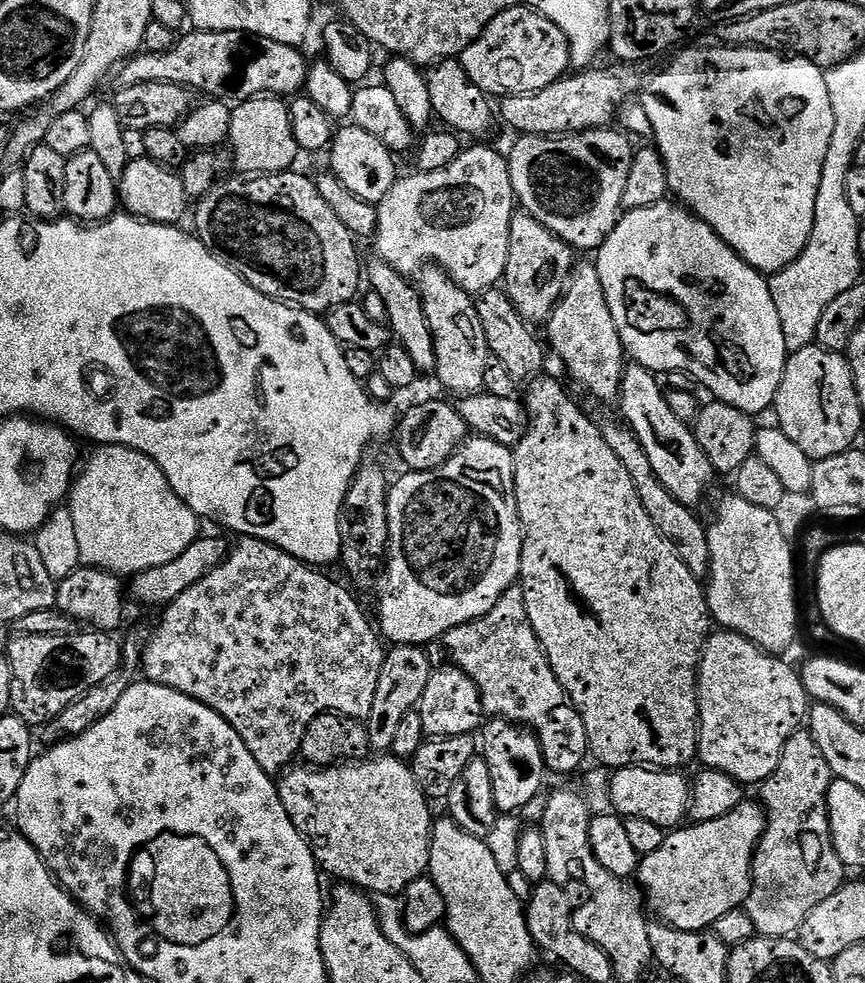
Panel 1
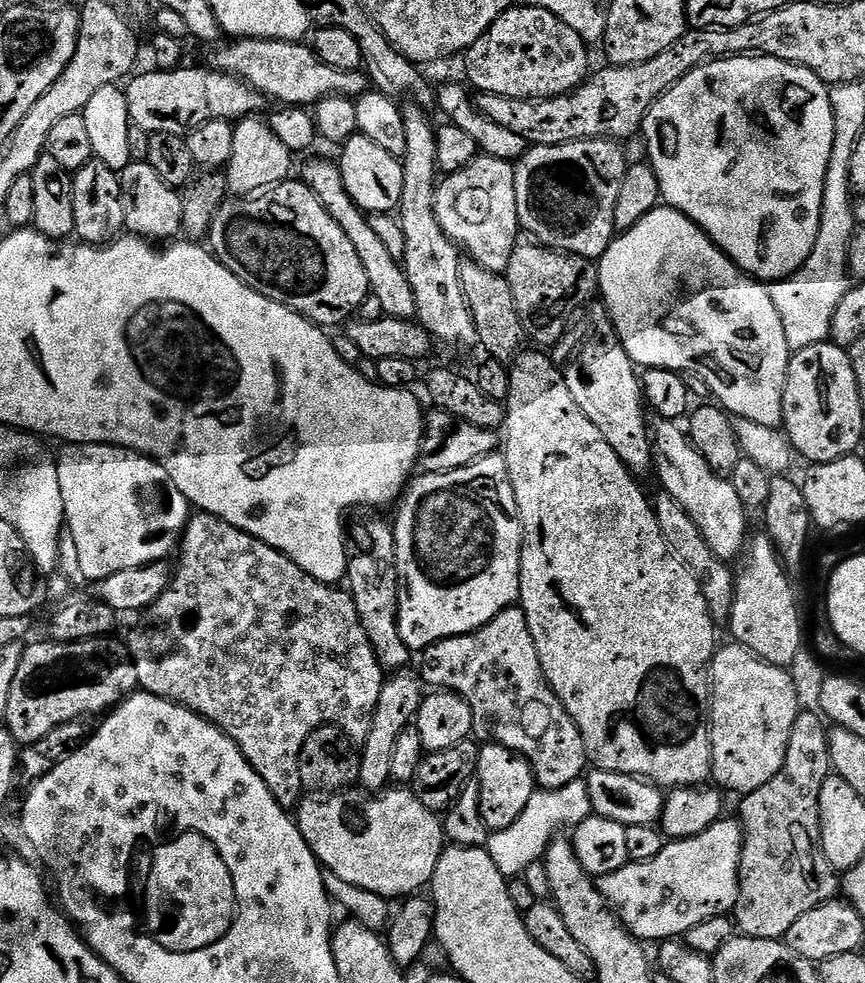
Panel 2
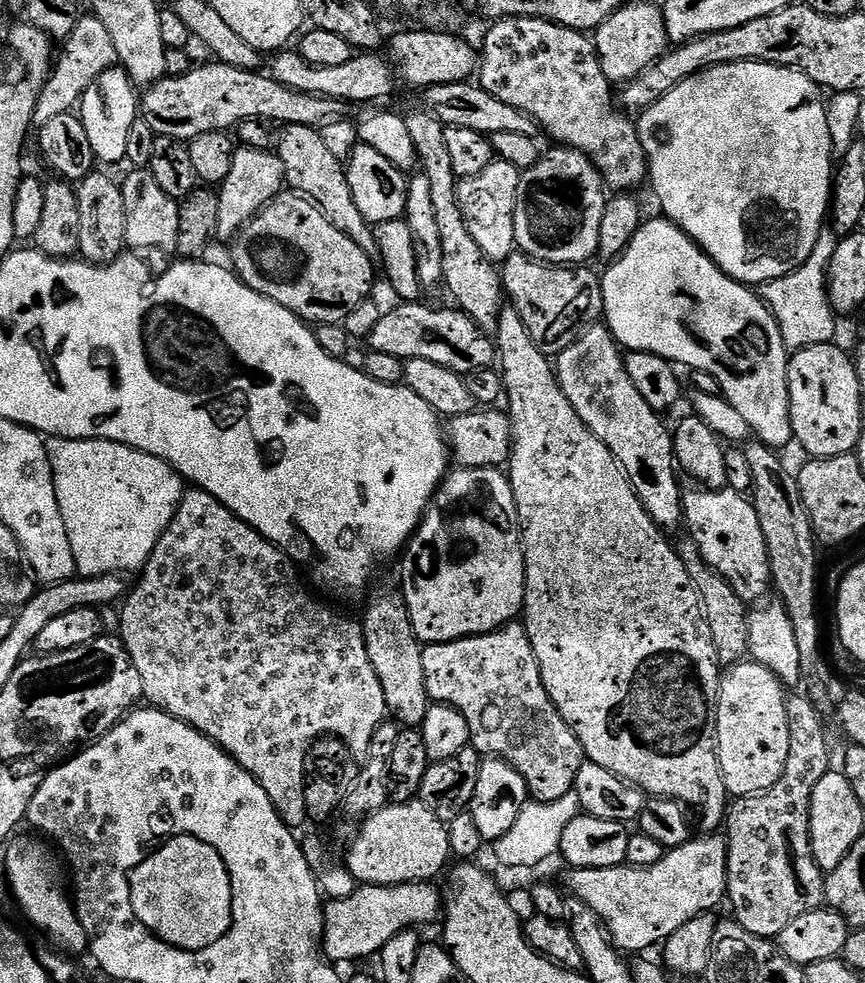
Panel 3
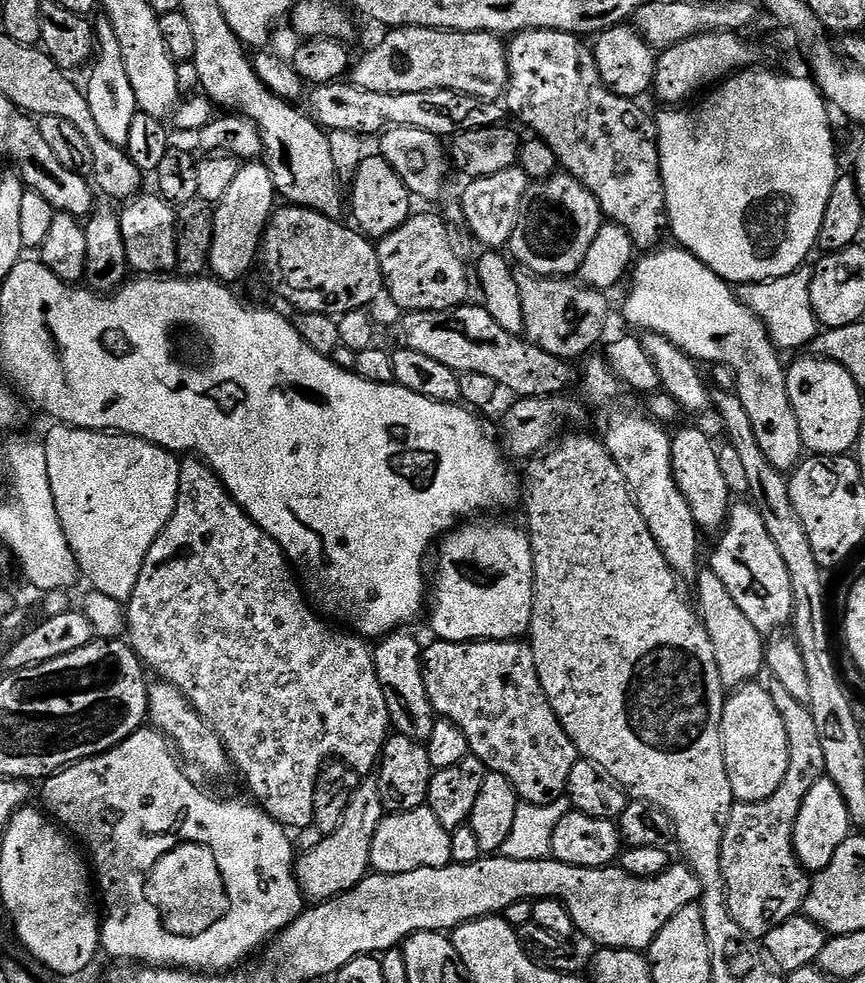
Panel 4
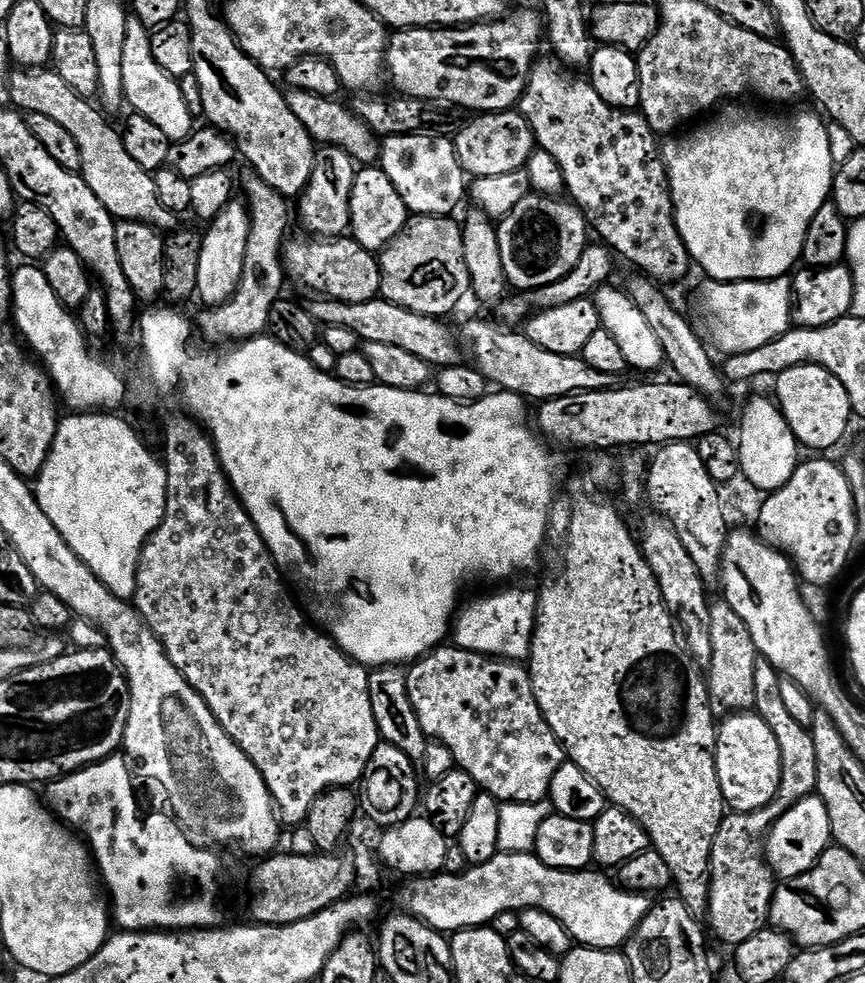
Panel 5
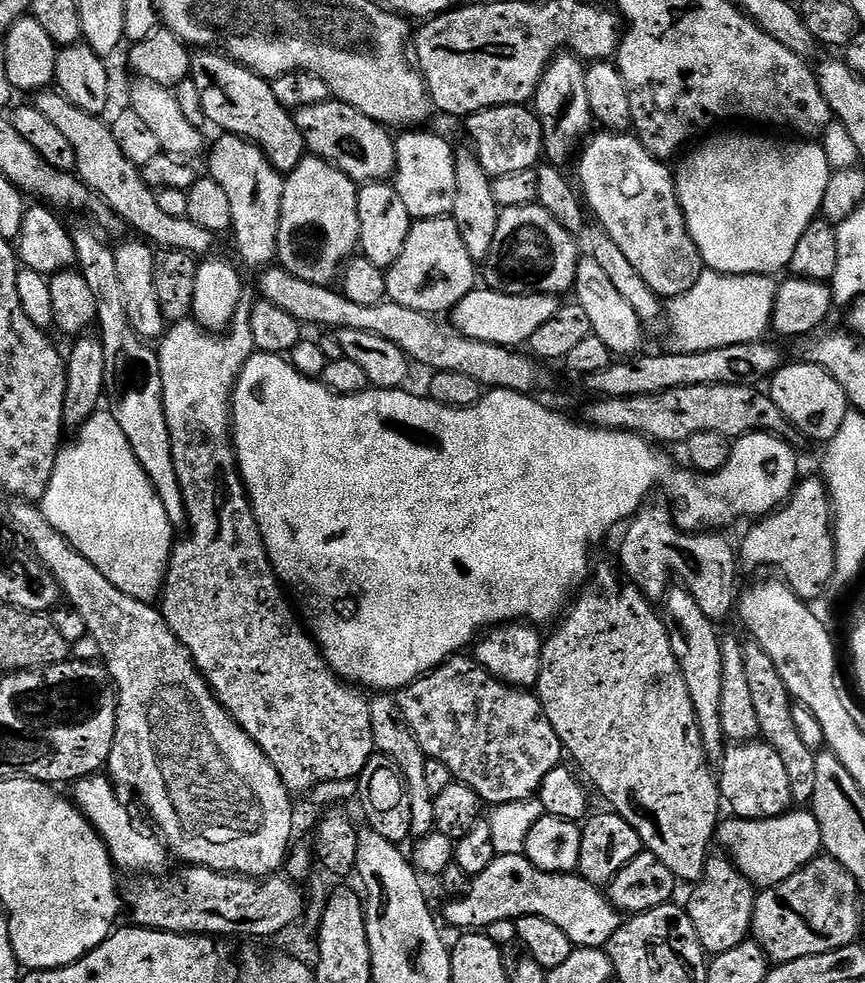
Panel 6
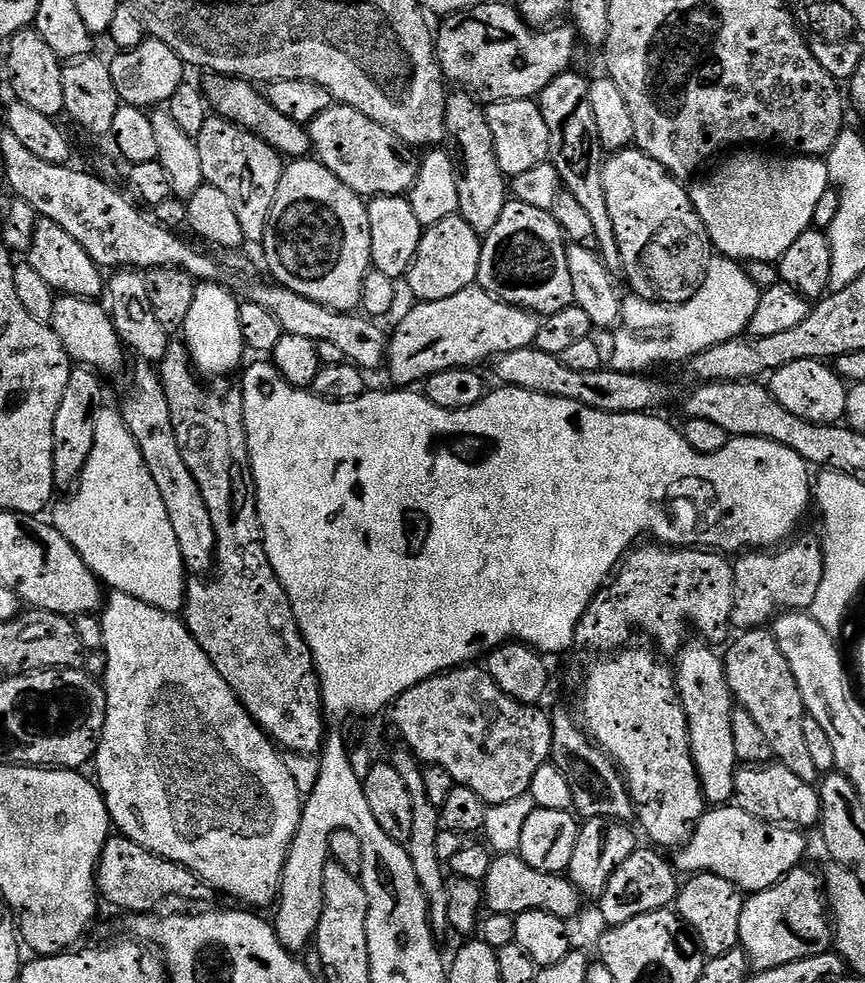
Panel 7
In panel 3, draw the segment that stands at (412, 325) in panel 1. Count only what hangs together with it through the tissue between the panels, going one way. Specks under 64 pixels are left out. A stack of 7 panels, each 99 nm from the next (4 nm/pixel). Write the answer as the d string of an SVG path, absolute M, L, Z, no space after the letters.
M289 124L286 130L281 132L284 133L281 136L279 133L278 136L278 144L280 140L278 155L284 164L284 178L287 187L313 201L321 214L334 226L338 226L338 230L342 230L342 234L358 242L358 246L362 246L362 250L369 258L375 257L377 255L376 233L373 225L369 224L366 218L362 218L354 202L354 194L350 194L348 173L341 157L335 156L327 148L326 142L322 142L317 129Z

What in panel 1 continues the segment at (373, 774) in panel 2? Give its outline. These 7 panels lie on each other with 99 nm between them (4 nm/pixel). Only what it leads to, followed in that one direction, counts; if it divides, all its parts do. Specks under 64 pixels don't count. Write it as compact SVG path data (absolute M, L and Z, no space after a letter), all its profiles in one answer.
M397 644L385 651L378 691L374 694L374 706L366 721L373 753L391 753L400 723L406 719L406 714L410 714L419 705L426 690L426 682L430 682L434 671L434 663L424 652L427 651L419 644Z

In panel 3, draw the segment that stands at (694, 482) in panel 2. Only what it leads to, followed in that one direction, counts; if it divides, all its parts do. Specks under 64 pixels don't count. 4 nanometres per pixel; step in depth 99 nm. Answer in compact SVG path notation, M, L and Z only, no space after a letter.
M692 486L682 496L684 505L683 523L688 524L687 535L698 546L704 561L730 582L745 602L763 601L770 592L772 571L766 550L766 538L758 522L758 514L751 499L743 492L733 492L725 486L709 490L703 486Z

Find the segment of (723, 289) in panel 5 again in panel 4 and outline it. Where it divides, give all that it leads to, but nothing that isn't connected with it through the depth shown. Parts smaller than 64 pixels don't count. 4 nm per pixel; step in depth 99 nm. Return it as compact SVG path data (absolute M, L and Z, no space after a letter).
M807 271L791 272L777 280L764 280L760 284L739 285L740 301L764 324L765 331L777 349L802 348L811 345L818 335L816 315L810 306Z

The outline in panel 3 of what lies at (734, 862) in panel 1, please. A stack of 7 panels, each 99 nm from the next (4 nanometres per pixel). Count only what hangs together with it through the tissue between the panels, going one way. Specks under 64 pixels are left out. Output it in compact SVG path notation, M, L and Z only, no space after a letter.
M704 834L701 840L697 838L689 839L688 843L678 846L677 848L665 851L662 862L654 862L654 866L649 868L633 868L631 866L621 866L619 868L574 868L567 874L568 888L567 891L576 895L575 899L579 903L585 904L590 910L594 910L594 914L598 914L598 918L604 923L608 930L608 935L612 937L613 944L620 949L621 953L640 952L636 954L644 954L647 948L663 945L665 940L670 938L670 934L674 934L674 930L678 930L678 926L686 926L686 922L690 922L690 918L698 918L698 914L703 912L715 913L716 907L721 903L725 903L728 894L728 842L723 835L720 834Z

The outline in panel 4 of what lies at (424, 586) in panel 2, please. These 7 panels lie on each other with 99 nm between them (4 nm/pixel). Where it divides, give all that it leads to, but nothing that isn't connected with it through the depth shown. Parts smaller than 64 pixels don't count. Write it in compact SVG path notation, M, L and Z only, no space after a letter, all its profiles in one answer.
M512 524L500 526L457 526L447 533L435 545L436 573L430 576L430 612L432 608L432 632L436 640L445 640L455 644L471 644L478 640L515 640L527 633L532 621L532 603L534 602L534 562L532 561L532 547L528 541L527 531L515 528Z

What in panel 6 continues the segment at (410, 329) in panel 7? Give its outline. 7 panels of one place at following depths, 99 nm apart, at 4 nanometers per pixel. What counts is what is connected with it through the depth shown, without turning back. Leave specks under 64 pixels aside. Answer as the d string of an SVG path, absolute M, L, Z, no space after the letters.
M487 286L473 288L462 302L458 302L450 313L452 327L466 338L474 338L478 342L490 342L503 348L519 349L527 345L530 338L545 324L558 314L562 306L560 296L550 294L506 294L496 292Z

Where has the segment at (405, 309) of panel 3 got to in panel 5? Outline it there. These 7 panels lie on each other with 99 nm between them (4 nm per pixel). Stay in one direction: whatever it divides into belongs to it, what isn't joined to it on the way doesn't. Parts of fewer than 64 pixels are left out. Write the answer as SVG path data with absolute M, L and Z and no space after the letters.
M468 320L458 331L458 343L467 355L468 352L472 355L470 360L475 368L497 389L513 392L528 402L543 402L575 392L617 387L617 377L594 370L594 366L584 361L583 355L550 354L550 350L534 346L534 342L530 342L523 331L505 330L499 323L496 324L487 324L484 320Z

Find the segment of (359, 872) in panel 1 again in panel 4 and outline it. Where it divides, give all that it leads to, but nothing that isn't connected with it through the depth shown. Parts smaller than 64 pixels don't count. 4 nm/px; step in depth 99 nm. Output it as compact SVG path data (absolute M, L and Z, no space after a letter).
M426 806L409 812L385 815L370 846L371 871L385 876L386 874L406 874L410 870L423 868L444 868L452 863L451 841L450 833L440 825L438 818L434 818L434 814Z

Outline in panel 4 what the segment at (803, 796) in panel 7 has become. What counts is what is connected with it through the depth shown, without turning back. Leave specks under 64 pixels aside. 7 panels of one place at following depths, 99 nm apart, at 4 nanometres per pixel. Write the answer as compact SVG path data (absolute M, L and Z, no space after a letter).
M760 682L743 684L720 708L720 741L726 778L730 784L733 801L762 802L778 790L786 778L788 743L782 718L778 714L771 693Z

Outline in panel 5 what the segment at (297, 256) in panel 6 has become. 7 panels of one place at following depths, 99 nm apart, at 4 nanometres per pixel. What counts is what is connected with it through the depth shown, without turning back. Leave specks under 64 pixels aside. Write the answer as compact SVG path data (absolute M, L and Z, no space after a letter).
M324 146L316 153L314 170L310 174L310 182L300 193L300 220L304 223L305 233L316 238L340 238L349 231L352 223L350 214L350 198L352 187L356 181L358 165L340 148Z

